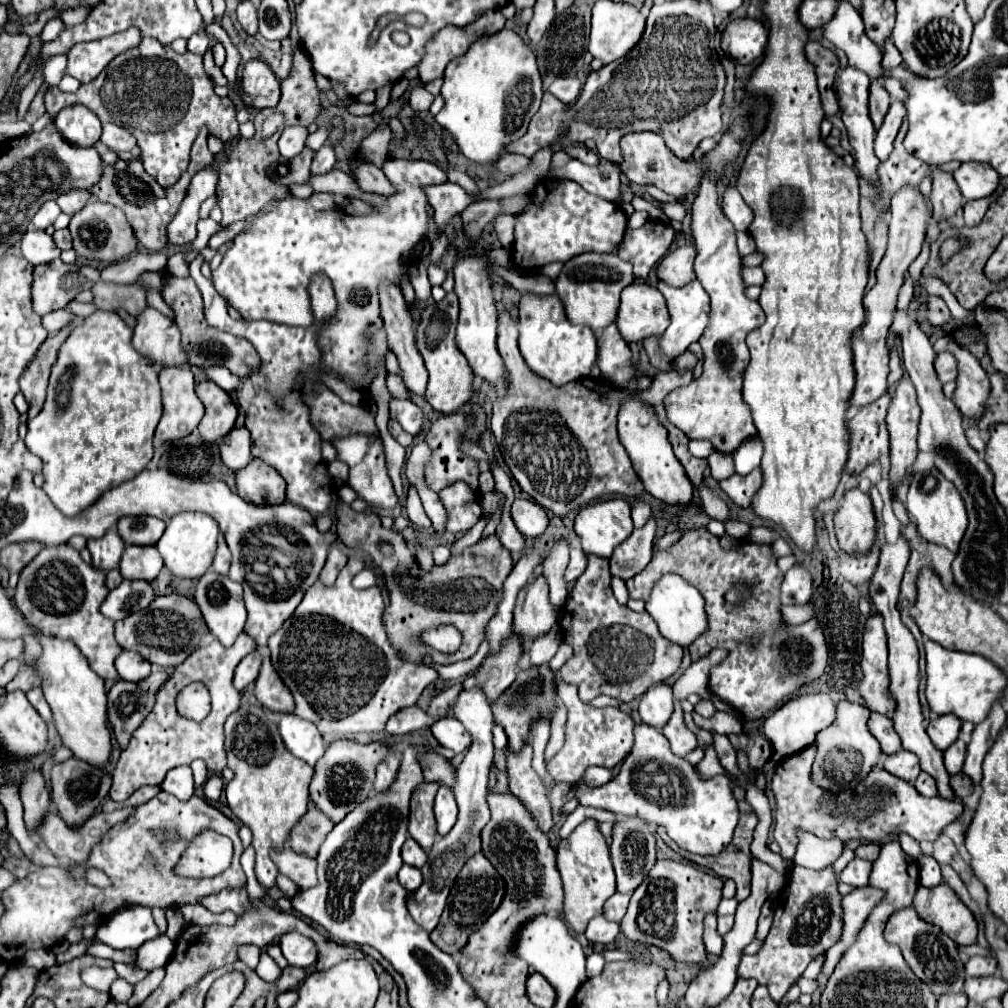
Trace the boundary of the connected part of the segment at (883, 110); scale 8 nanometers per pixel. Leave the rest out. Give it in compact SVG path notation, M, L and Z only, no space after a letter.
M879 79L872 80L869 89L869 112L871 112L871 120L873 120L875 128L879 128L883 124L883 118L885 118L889 106L891 106L891 98L889 98L887 90L883 88Z

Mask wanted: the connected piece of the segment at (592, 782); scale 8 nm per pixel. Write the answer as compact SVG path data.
M593 766L585 772L583 782L589 786L603 786L605 782L609 782L613 778L613 768L605 768L605 766Z

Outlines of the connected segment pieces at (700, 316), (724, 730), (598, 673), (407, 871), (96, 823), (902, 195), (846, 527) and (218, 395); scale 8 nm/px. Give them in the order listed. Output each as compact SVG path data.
M693 280L693 282L685 284L685 286L681 286L681 288L673 288L673 286L665 284L665 282L659 282L659 292L665 296L669 316L671 316L669 328L661 334L661 350L669 358L677 358L677 356L687 352L691 342L697 342L701 338L705 326L709 324L711 302L709 302L709 296L705 294L705 290L703 290L699 280Z
M693 712L693 720L697 726L711 730L711 734L725 734L725 736L741 734L741 722L727 712L717 712L711 718L701 718L697 712Z
M587 554L587 568L581 574L581 578L577 578L575 586L571 588L567 596L563 610L559 612L559 626L561 626L563 638L575 650L573 658L567 660L567 664L561 668L561 678L569 684L579 686L579 698L583 702L589 702L601 694L617 698L621 702L631 702L639 698L641 694L645 694L653 684L665 682L671 674L675 674L683 658L683 648L663 638L655 620L647 612L643 614L633 612L615 600L609 582L611 582L609 560L595 556L595 554Z
M403 864L403 868L399 870L399 884L407 890L407 892L415 892L417 886L421 886L423 878L421 878L421 870Z
M123 808L113 814L93 814L83 826L73 830L69 824L63 822L63 818L55 812L51 812L45 822L39 828L39 840L45 842L45 846L61 858L69 858L71 862L85 862L95 842L99 842L101 834L105 834L111 826L117 822L123 822L133 808Z
M903 188L893 196L891 210L889 210L889 244L887 244L885 256L877 268L879 282L873 286L871 292L867 292L867 296L863 300L865 322L853 334L853 356L855 356L853 364L857 370L857 384L855 384L855 390L851 396L853 406L867 406L887 392L887 376L889 376L887 332L889 332L891 320L893 320L893 310L896 308L898 293L904 282L905 273L921 252L929 218L931 218L931 212L927 208L925 198L919 194L919 190Z
M859 488L845 492L841 508L835 512L835 534L839 546L849 554L865 554L875 540L875 514L869 494Z
M211 380L197 384L197 396L205 404L205 416L199 424L201 438L205 442L217 442L235 426L237 408L229 394Z

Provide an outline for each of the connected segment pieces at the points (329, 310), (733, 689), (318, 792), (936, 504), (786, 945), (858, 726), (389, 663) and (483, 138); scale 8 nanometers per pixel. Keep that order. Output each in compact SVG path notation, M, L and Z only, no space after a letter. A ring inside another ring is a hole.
M197 256L191 264L191 276L197 282L197 288L203 296L205 304L205 318L211 326L225 330L229 334L241 336L249 340L259 358L261 364L257 370L251 370L247 378L243 378L237 386L237 402L245 412L245 428L251 432L251 454L253 458L261 458L265 464L273 466L287 482L287 500L309 510L313 516L327 516L327 510L335 498L335 486L333 478L327 470L327 464L321 456L321 436L317 434L315 426L311 426L311 414L309 406L303 400L303 384L319 382L323 384L321 376L335 376L343 380L349 388L357 390L357 382L353 382L345 374L337 374L335 370L329 370L323 366L323 352L319 346L319 334L325 330L331 320L337 316L337 298L333 294L333 286L329 278L323 274L315 274L309 284L309 296L311 296L311 308L313 308L313 324L307 328L287 326L287 324L273 324L267 320L233 320L227 312L225 300L221 300L221 294L213 290L213 282L205 278L199 270L201 258Z
M705 528L699 530L689 530L685 532L671 548L655 552L651 562L645 566L645 570L641 570L641 574L635 574L635 578L631 578L627 582L627 590L633 598L641 598L647 600L649 592L653 588L653 584L667 572L675 572L681 574L687 582L691 582L705 598L705 612L707 612L707 620L709 626L705 630L705 634L701 634L695 642L691 642L689 652L693 656L693 660L703 658L705 654L709 654L715 646L723 646L729 650L729 656L711 670L709 676L709 690L713 694L717 694L721 700L725 700L737 714L741 714L745 720L759 720L765 714L769 714L771 710L775 710L775 706L787 698L793 698L801 686L805 686L807 682L817 680L827 666L827 644L823 638L821 628L817 626L815 620L807 620L801 626L791 626L785 628L781 624L781 614L779 614L779 586L783 582L783 572L775 566L775 558L771 556L771 546L759 546L759 544L751 544L745 542L737 544L737 548L733 552L725 552L719 546L719 538L709 534ZM735 584L753 584L753 596L749 602L741 604L741 606L731 606L725 602L725 592L735 586Z
M335 740L327 746L323 758L315 764L315 776L309 786L311 806L325 812L325 816L337 824L341 822L359 802L367 798L371 786L375 782L375 766L389 754L391 750L379 742L373 744L357 744L351 740Z
M931 468L929 472L913 472L905 506L911 518L915 520L919 534L927 542L933 542L949 548L951 552L957 552L959 542L967 528L967 512L965 512L963 498L953 486L953 482L949 482L937 468Z
M793 866L785 888L775 898L775 920L763 948L753 956L743 956L737 974L743 978L755 978L759 984L767 986L771 998L779 1002L789 986L803 974L807 964L839 942L841 934L841 894L837 892L837 876L833 874L831 866L817 872Z
M843 700L843 702L837 704L835 722L829 728L821 730L817 734L817 740L815 740L817 756L815 756L815 762L813 762L813 780L821 788L837 792L837 790L865 778L865 774L879 762L881 748L879 748L877 738L869 732L867 722L869 722L869 710L863 704L855 704L855 702L849 702L849 700ZM857 756L859 756L857 766L847 766Z
M359 554L349 556L349 562L341 570L337 582L333 586L325 586L323 582L317 580L305 592L303 602L297 606L291 620L287 620L283 628L269 638L271 662L277 674L281 676L283 684L291 690L295 698L293 714L313 722L323 736L381 732L385 728L385 722L395 712L413 706L421 696L421 692L425 690L425 686L439 678L435 668L407 662L393 648L383 624L383 612L387 608L383 592L377 586L357 590L351 584L357 572L361 572L363 568L365 568L365 560Z
M503 28L493 36L485 36L477 40L467 50L467 54L449 62L443 76L441 96L445 100L445 106L435 116L437 124L451 134L459 152L465 158L483 166L493 166L499 154L505 152L505 146L509 146L509 142L515 142L517 138L523 138L523 134L527 134L527 126L535 116L535 112L539 110L543 90L541 90L541 76L535 62L535 54L513 30Z

